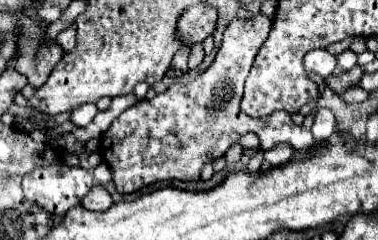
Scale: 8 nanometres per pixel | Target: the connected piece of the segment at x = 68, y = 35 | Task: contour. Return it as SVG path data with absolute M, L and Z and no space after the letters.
M72 25L72 27L64 29L62 33L58 33L56 43L62 47L62 51L64 51L64 53L70 53L70 51L72 51L72 47L76 45L76 27Z

